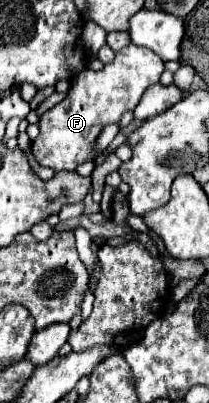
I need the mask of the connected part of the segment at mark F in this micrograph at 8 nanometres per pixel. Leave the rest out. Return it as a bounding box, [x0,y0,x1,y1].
[32,46,164,170]

